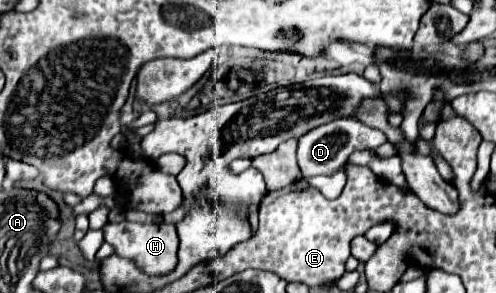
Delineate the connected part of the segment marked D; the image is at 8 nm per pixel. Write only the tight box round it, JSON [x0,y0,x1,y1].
[298,118,384,176]

